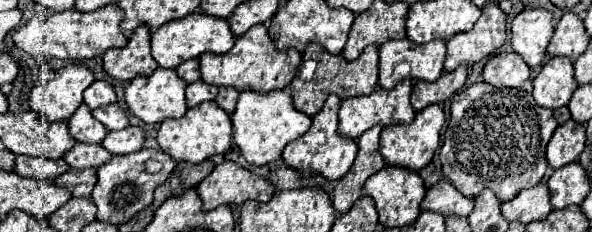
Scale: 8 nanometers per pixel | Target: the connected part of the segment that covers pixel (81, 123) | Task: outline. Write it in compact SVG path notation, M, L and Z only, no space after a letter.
M86 105L78 107L78 111L70 117L68 127L70 135L80 143L100 143L108 133L108 129L92 117L92 111Z

